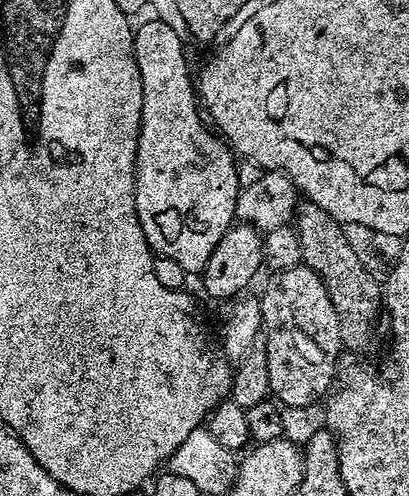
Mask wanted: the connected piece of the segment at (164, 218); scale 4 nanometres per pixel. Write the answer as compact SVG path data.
M151 16L148 19L148 22L140 26L138 23L134 27L135 59L141 72L143 89L141 128L135 157L135 207L145 240L152 251L158 257L181 264L188 275L195 276L203 271L205 264L209 264L213 248L221 244L221 236L225 236L225 232L236 221L235 209L241 189L237 158L226 141L208 125L197 105L193 78L187 75L187 54L183 51L185 39L177 36L177 32L173 32L173 28L169 28L169 24L160 18Z

